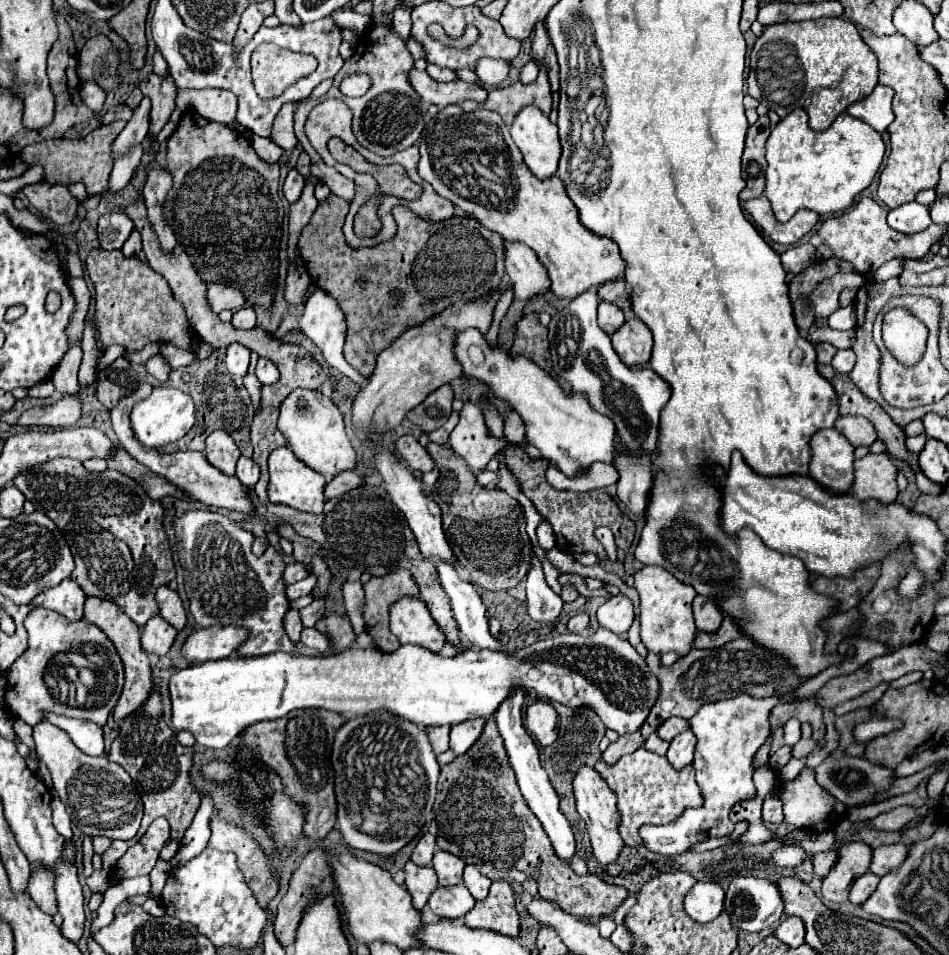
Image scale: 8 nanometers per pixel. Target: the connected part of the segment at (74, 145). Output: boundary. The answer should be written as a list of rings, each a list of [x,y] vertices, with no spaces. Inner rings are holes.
[[[114,121],[110,125],[100,125],[94,131],[90,131],[84,139],[48,139],[42,143],[34,143],[30,147],[22,149],[22,163],[28,163],[30,167],[40,165],[44,169],[46,183],[62,183],[72,185],[82,181],[86,185],[88,195],[96,195],[108,189],[108,175],[112,171],[112,159],[110,159],[110,143],[114,141],[114,135],[118,135],[124,129],[124,121]]]

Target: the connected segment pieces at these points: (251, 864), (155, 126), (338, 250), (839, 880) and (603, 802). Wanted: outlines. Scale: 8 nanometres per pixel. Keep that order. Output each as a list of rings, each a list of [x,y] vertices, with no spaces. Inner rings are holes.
[[[212,815],[212,837],[208,847],[218,851],[232,851],[238,857],[238,867],[246,877],[246,883],[254,891],[258,903],[266,907],[266,903],[276,895],[278,891],[278,873],[270,871],[262,851],[258,845],[236,825],[220,821],[216,815]]]
[[[152,73],[146,81],[140,81],[140,91],[150,97],[152,101],[152,111],[150,111],[150,133],[156,137],[158,131],[164,127],[164,123],[168,121],[170,113],[176,107],[176,93],[178,87],[174,85],[174,79],[168,77],[158,77],[156,73]]]
[[[330,193],[328,199],[318,203],[318,209],[314,211],[310,223],[302,229],[300,235],[300,255],[306,261],[306,269],[312,277],[312,281],[330,293],[340,309],[346,315],[348,331],[346,331],[346,345],[344,345],[344,359],[362,375],[370,377],[376,365],[376,357],[380,351],[388,349],[392,341],[396,341],[408,327],[416,327],[426,321],[426,317],[432,317],[448,307],[450,303],[458,301],[470,301],[480,299],[492,291],[496,291],[502,285],[504,279],[504,239],[488,231],[478,223],[474,217],[450,217],[450,221],[432,223],[428,219],[418,217],[414,211],[396,205],[394,207],[394,221],[396,221],[396,235],[384,243],[378,243],[370,249],[354,249],[346,243],[342,225],[346,219],[346,207],[350,203],[344,199],[338,199],[334,193]]]
[[[852,841],[844,845],[838,853],[838,861],[822,879],[822,895],[828,901],[842,903],[848,899],[852,883],[868,871],[872,861],[872,847],[862,841]]]
[[[584,765],[578,769],[574,781],[574,795],[576,795],[576,807],[580,817],[586,823],[588,835],[590,835],[590,843],[592,843],[592,853],[598,859],[598,863],[608,865],[614,863],[620,849],[624,847],[620,835],[618,835],[618,809],[616,809],[616,795],[610,791],[610,787],[606,785],[606,781],[598,775],[598,771],[594,771],[592,767]]]

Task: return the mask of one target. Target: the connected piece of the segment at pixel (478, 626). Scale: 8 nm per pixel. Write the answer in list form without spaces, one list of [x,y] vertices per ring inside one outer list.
[[[446,563],[436,565],[440,573],[440,583],[450,597],[454,619],[460,631],[468,637],[472,649],[490,649],[490,651],[504,651],[506,647],[490,635],[488,629],[488,611],[476,593],[470,581],[462,581],[462,577],[454,571],[454,567],[446,567]]]

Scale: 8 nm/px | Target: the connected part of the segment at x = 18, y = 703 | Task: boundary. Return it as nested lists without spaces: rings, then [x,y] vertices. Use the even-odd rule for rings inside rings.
[[[32,609],[30,615],[26,617],[24,621],[26,625],[26,631],[28,631],[28,649],[14,661],[14,665],[8,669],[8,689],[6,689],[6,703],[10,707],[10,711],[14,715],[18,715],[20,719],[24,719],[28,725],[36,725],[36,721],[42,719],[42,713],[44,711],[54,711],[58,715],[64,715],[64,717],[78,717],[78,719],[90,719],[94,723],[98,723],[100,727],[106,723],[106,719],[110,717],[116,701],[118,701],[118,695],[122,691],[122,685],[124,685],[124,669],[122,669],[122,659],[118,657],[118,651],[114,647],[114,643],[106,637],[106,633],[98,627],[94,627],[92,623],[80,619],[80,621],[68,621],[66,617],[62,617],[60,613],[54,613],[54,611],[48,611],[48,609]],[[82,643],[92,643],[92,645],[104,645],[110,653],[110,659],[112,659],[112,665],[114,665],[114,671],[116,671],[116,677],[118,677],[118,687],[112,695],[112,699],[102,705],[102,707],[78,707],[78,703],[74,703],[74,699],[70,699],[70,695],[74,695],[74,691],[62,691],[60,685],[68,685],[64,679],[58,679],[58,683],[54,683],[54,687],[50,687],[50,683],[46,683],[46,667],[48,667],[48,675],[50,675],[50,663],[54,663],[54,655],[58,653],[66,653]]]

